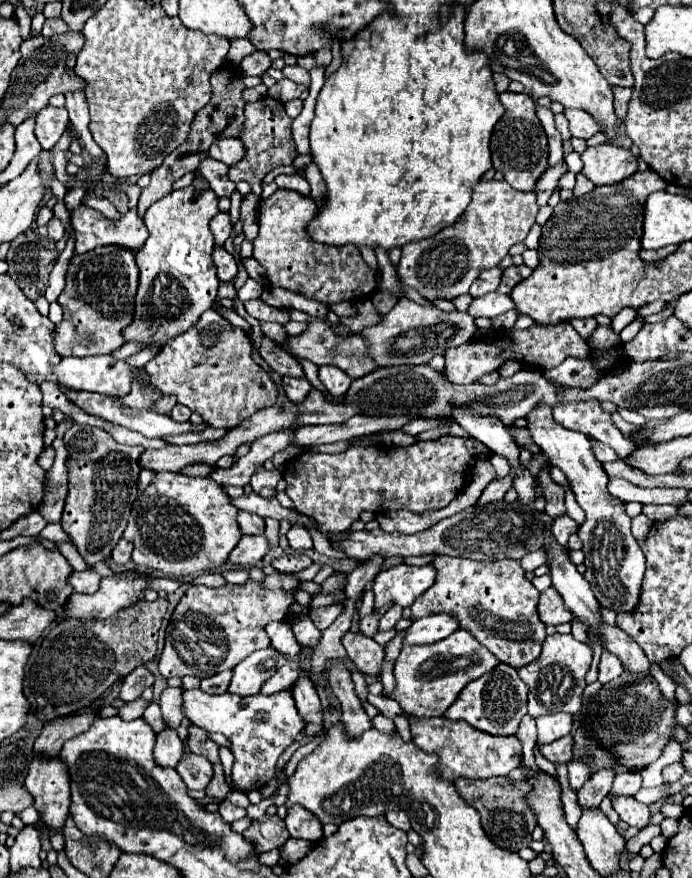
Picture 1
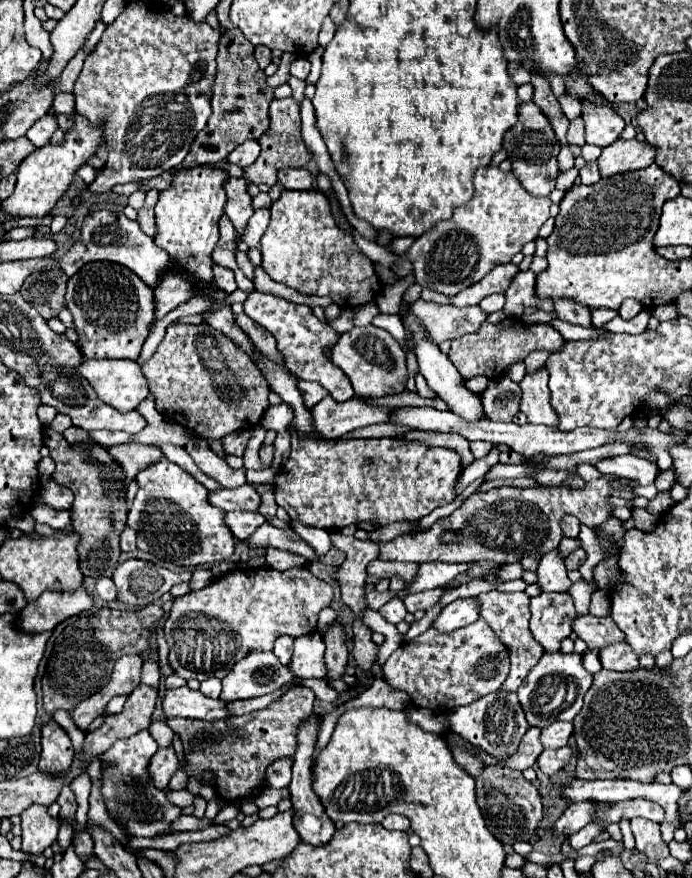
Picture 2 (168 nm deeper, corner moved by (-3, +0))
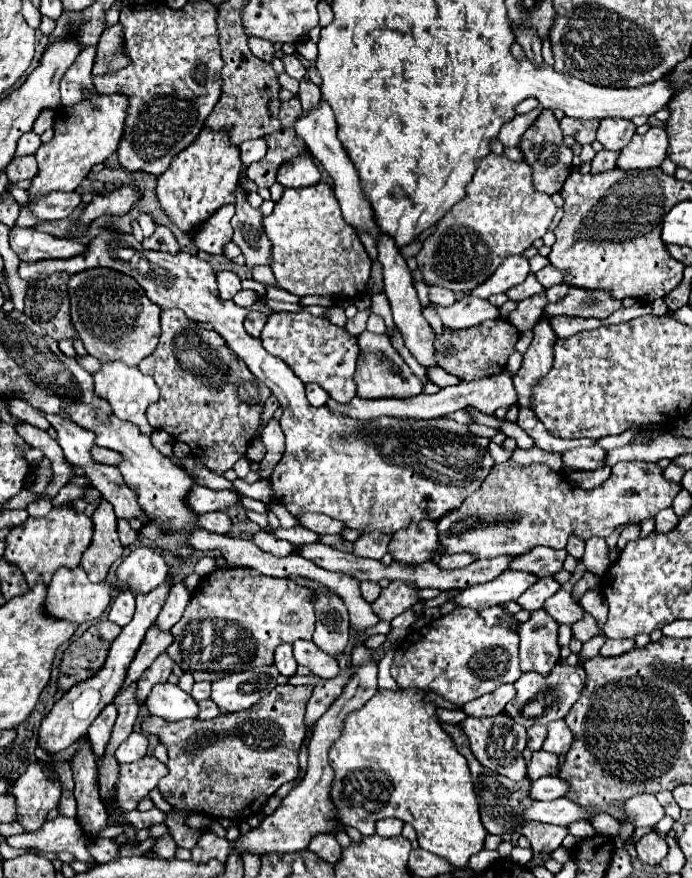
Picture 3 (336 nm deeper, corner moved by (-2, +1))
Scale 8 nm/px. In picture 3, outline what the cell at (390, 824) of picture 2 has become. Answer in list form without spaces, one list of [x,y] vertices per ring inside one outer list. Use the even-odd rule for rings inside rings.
[[[383,818],[377,822],[379,836],[399,836],[403,830],[403,822],[397,818]]]

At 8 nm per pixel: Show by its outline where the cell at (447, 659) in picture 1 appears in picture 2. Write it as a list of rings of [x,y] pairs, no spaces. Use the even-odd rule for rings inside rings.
[[[478,619],[476,623],[460,627],[452,633],[428,629],[416,639],[406,641],[386,661],[384,679],[392,687],[406,691],[416,707],[450,711],[498,691],[500,685],[506,681],[508,671],[508,647],[492,633],[484,619]]]

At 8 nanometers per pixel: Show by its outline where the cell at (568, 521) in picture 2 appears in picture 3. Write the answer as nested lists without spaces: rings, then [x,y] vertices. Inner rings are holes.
[[[571,536],[571,540],[567,540],[567,552],[573,556],[573,558],[581,558],[583,556],[583,552],[585,552],[585,542],[583,540],[579,540],[579,538],[575,538],[575,536]]]

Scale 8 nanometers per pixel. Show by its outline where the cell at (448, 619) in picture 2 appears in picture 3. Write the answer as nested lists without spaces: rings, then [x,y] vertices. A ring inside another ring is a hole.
[[[507,570],[503,576],[497,576],[495,580],[487,584],[477,584],[467,590],[461,590],[455,598],[453,604],[457,608],[475,608],[481,612],[483,608],[503,604],[509,600],[517,600],[529,586],[533,586],[537,576],[527,574],[527,572],[517,572],[517,570]]]

